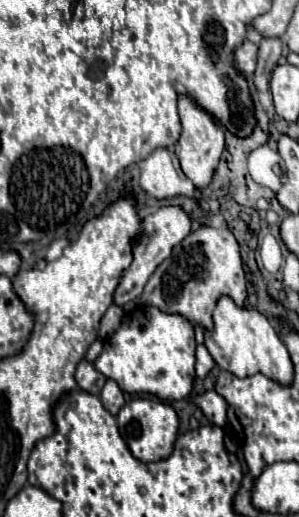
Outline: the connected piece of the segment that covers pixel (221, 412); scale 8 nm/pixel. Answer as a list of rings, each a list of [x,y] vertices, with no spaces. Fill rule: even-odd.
[[[210,390],[202,395],[191,397],[191,403],[198,405],[205,417],[213,424],[224,427],[227,424],[226,401],[215,390]]]

